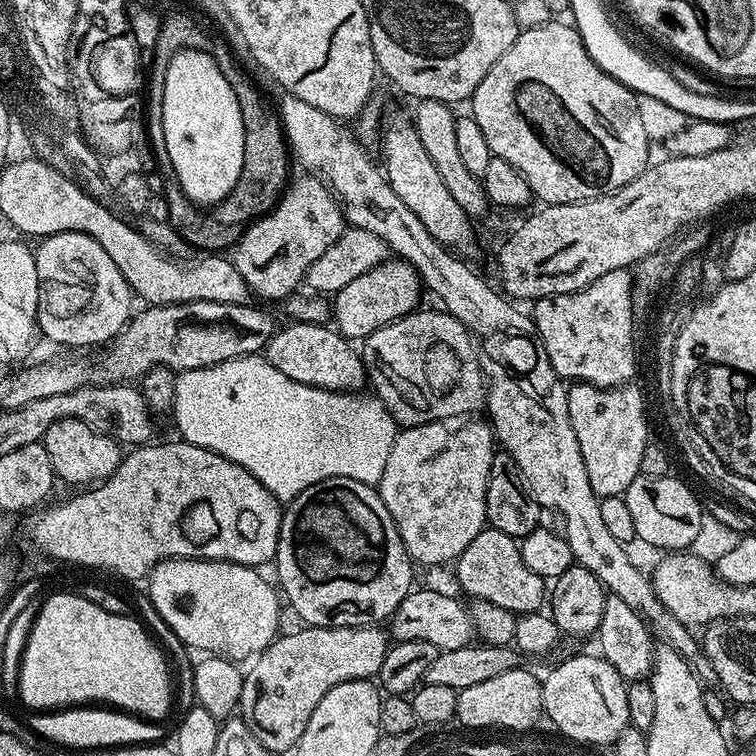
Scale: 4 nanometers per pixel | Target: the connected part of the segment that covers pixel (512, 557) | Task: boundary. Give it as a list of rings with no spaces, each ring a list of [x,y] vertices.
[[[486,526],[454,562],[456,580],[473,601],[484,601],[515,614],[539,612],[546,604],[546,581],[522,562],[519,543],[502,530]]]

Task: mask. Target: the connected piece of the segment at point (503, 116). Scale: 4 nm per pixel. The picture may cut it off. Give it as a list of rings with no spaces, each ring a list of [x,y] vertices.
[[[549,22],[523,29],[514,46],[490,66],[474,90],[470,115],[482,130],[491,155],[506,158],[530,182],[537,201],[545,205],[569,204],[610,194],[626,186],[626,182],[634,182],[648,167],[648,128],[639,102],[637,93],[610,78],[590,58],[571,23]]]

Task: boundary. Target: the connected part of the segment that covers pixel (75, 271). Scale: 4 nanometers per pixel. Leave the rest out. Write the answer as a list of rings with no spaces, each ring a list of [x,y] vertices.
[[[63,232],[45,236],[35,249],[38,266],[39,335],[65,344],[65,349],[80,350],[91,344],[104,346],[116,339],[133,315],[132,287],[122,278],[122,270],[114,266],[110,254],[98,246],[94,238],[81,232]]]

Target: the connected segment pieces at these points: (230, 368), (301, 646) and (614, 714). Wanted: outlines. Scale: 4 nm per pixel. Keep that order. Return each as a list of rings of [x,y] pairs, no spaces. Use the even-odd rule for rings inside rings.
[[[257,354],[179,373],[170,412],[176,415],[176,428],[180,431],[177,433],[189,444],[230,458],[230,462],[254,474],[277,500],[287,502],[326,478],[354,478],[354,482],[379,485],[382,470],[386,470],[386,458],[390,458],[390,446],[396,441],[398,425],[374,394],[360,395],[364,394],[331,392],[294,382]]]
[[[300,626],[297,632],[285,631],[277,636],[265,652],[251,661],[252,669],[244,672],[242,698],[238,712],[248,724],[255,738],[262,746],[268,747],[275,754],[295,749],[300,740],[302,730],[306,730],[306,722],[310,722],[310,714],[314,714],[314,706],[326,698],[326,694],[334,686],[351,680],[372,680],[379,677],[382,658],[386,658],[390,647],[390,636],[380,626],[366,628],[314,628]]]
[[[572,656],[552,668],[542,680],[543,715],[552,719],[561,737],[580,745],[615,745],[624,728],[629,727],[627,714],[628,684],[603,656]]]

